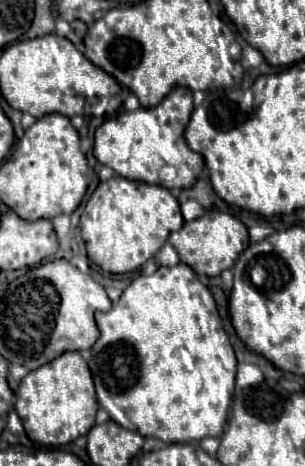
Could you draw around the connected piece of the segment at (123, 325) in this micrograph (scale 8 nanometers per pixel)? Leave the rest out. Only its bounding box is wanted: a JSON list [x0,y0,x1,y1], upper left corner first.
[89,264,237,444]

